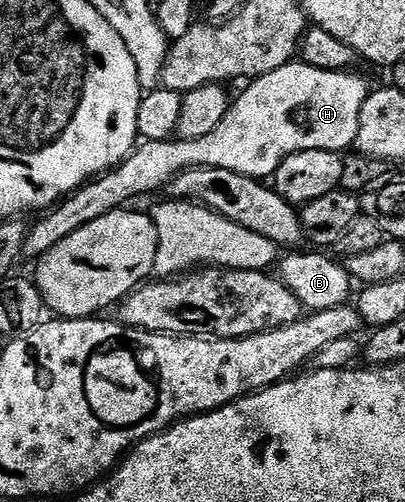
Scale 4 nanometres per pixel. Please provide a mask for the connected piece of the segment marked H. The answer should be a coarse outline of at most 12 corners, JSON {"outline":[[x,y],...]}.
{"outline":[[291,62],[220,126],[139,143],[31,223],[25,255],[190,168],[270,178],[353,149],[368,87]]}

